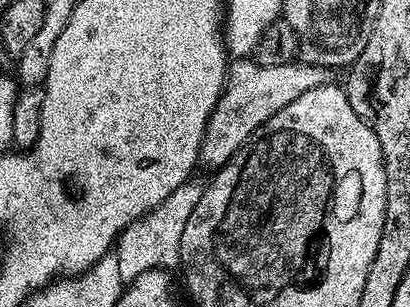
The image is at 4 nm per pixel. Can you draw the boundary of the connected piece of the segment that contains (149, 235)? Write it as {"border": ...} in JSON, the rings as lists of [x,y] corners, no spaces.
{"border":[[[197,181],[176,189],[169,195],[160,207],[146,217],[133,223],[120,234],[114,246],[114,256],[117,259],[118,271],[124,283],[134,282],[135,279],[157,269],[171,269],[179,264],[180,240],[184,226],[188,223],[192,211],[199,204],[205,186]]]}

